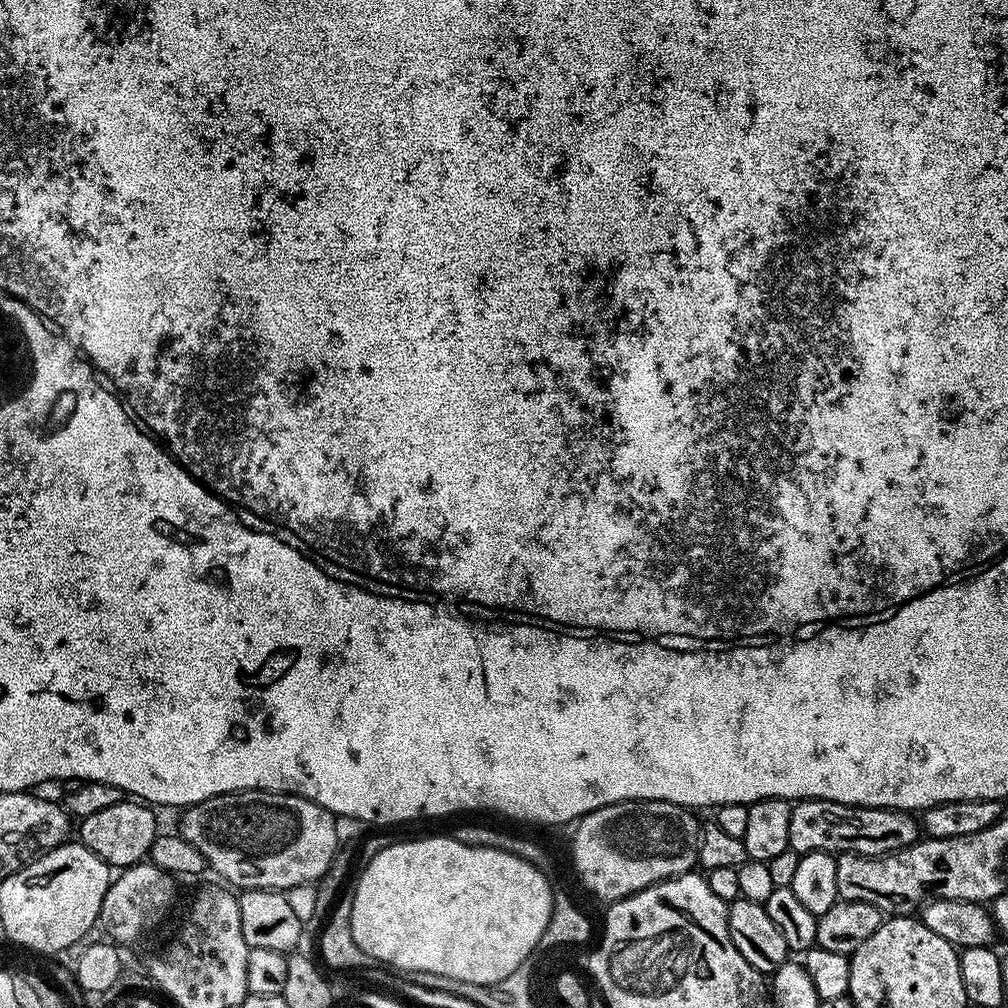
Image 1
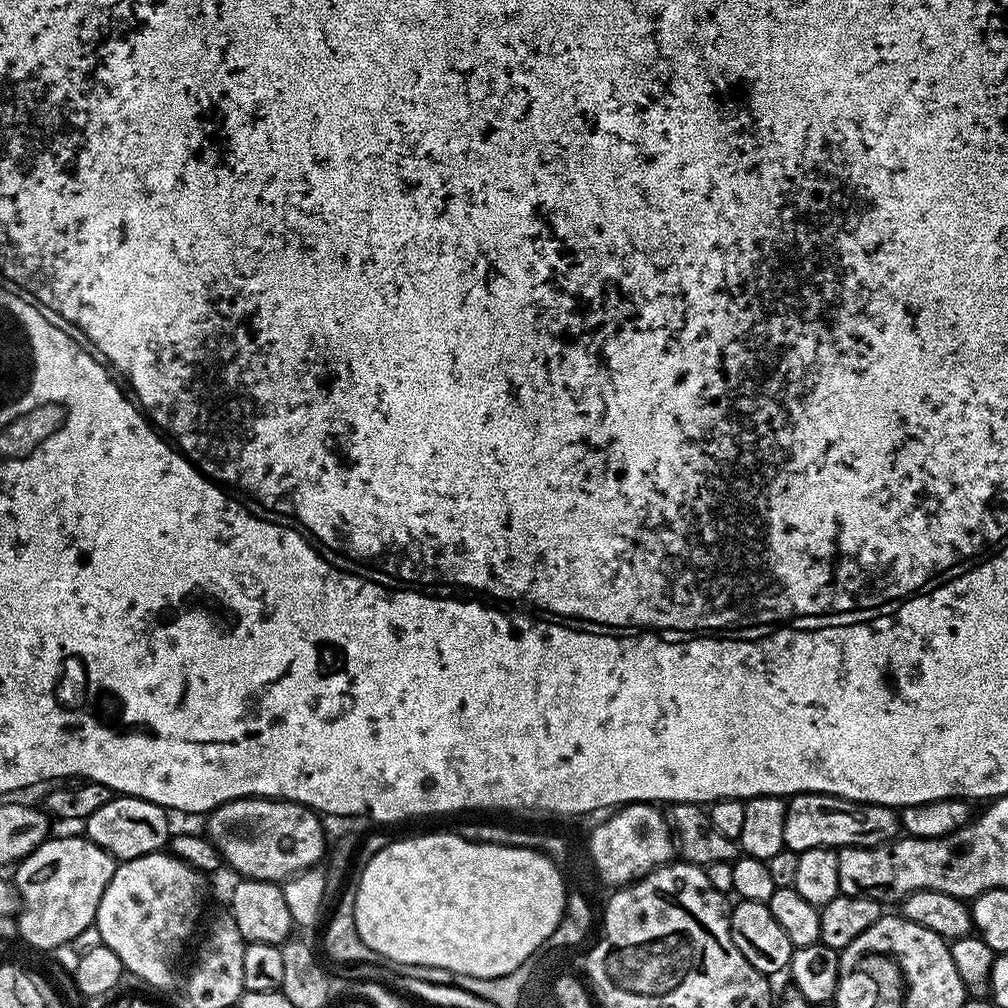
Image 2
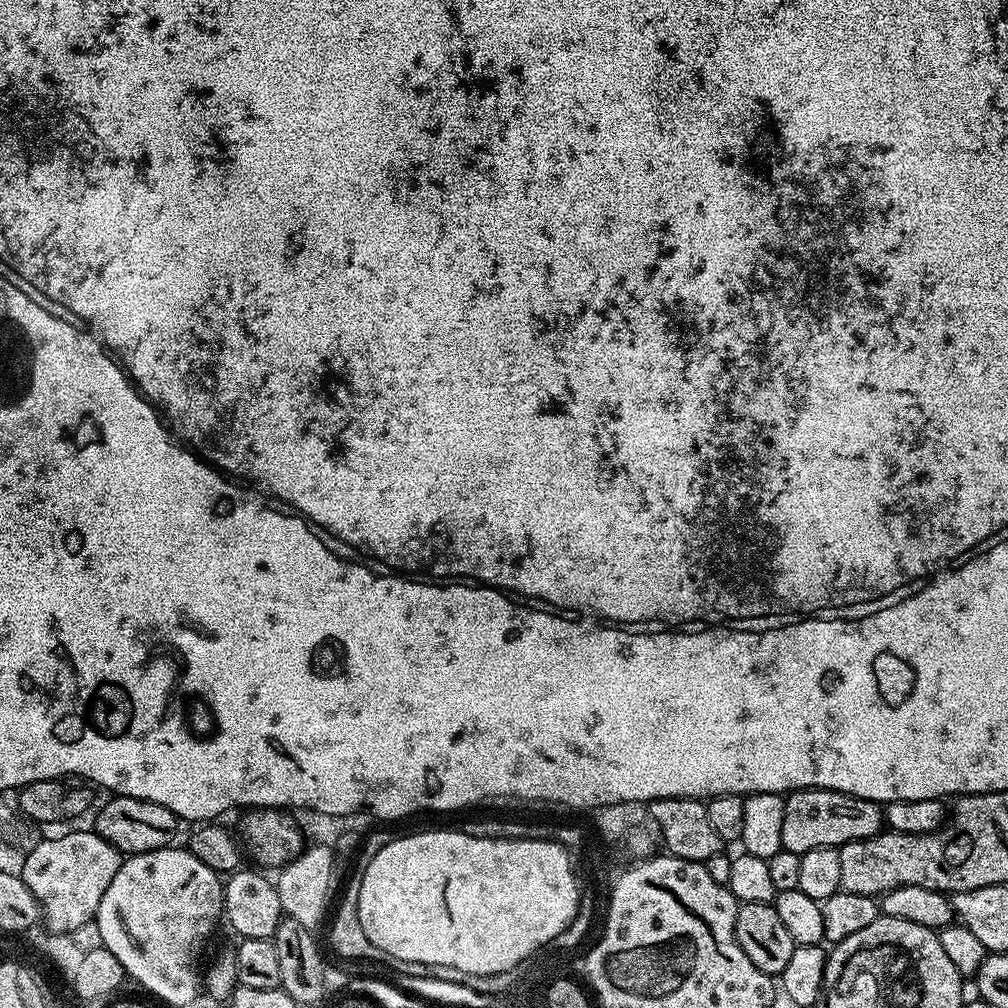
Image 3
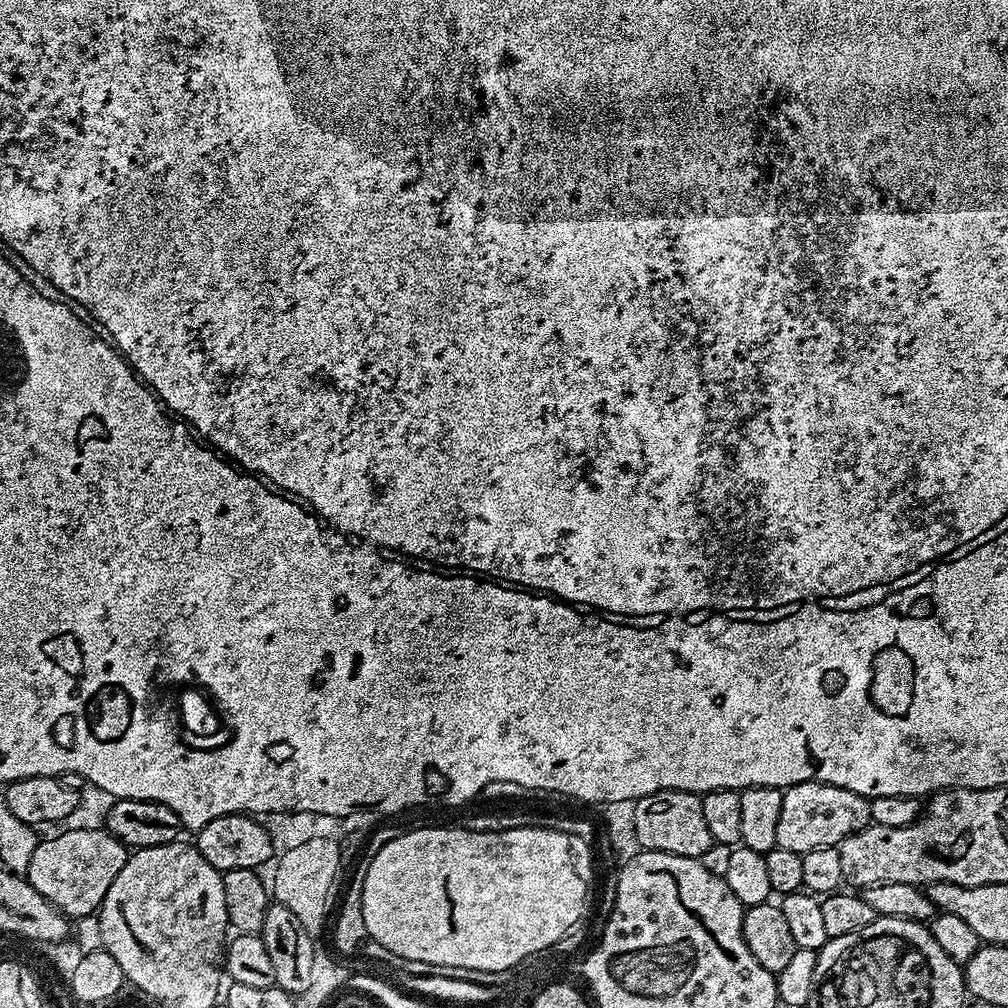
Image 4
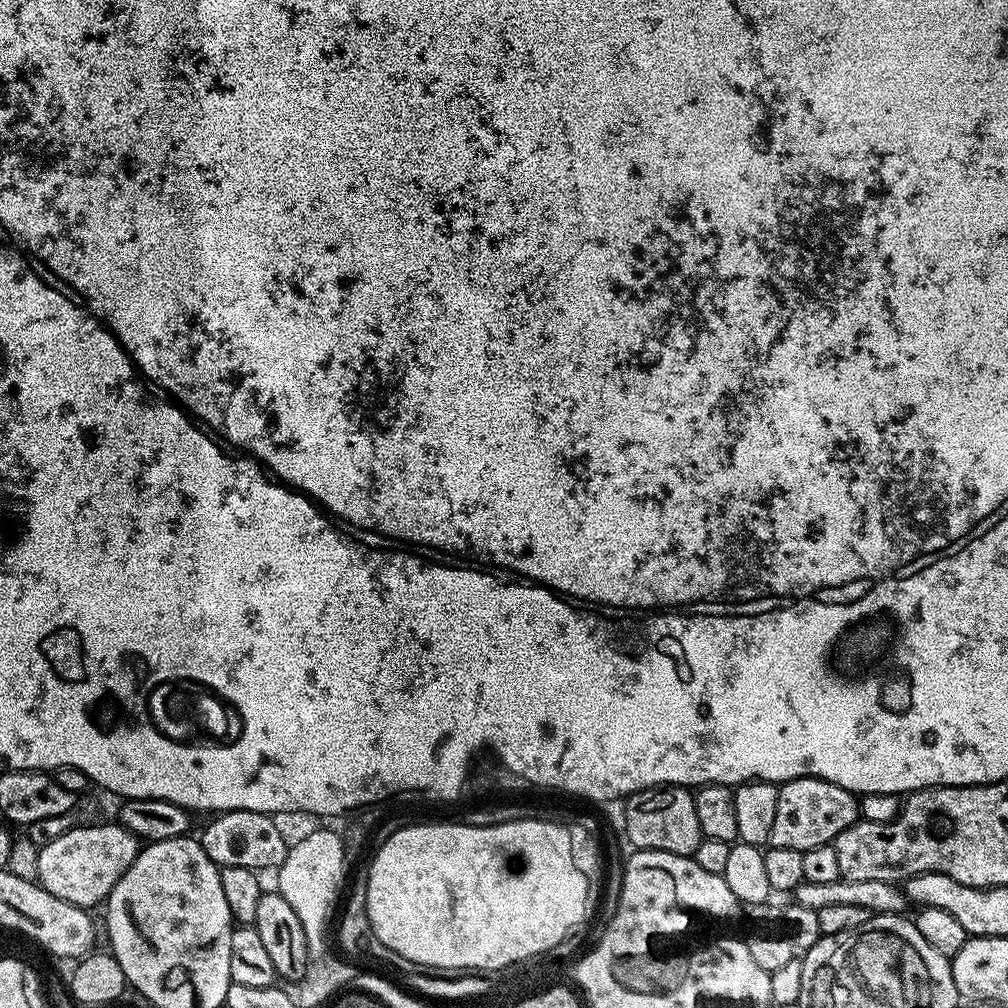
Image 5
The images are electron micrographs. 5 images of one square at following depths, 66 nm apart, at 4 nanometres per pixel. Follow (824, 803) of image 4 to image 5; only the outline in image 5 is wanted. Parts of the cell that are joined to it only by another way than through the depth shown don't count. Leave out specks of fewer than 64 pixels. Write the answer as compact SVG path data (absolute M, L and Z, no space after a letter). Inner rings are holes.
M803 776L797 780L786 780L779 785L778 811L774 817L774 830L770 830L768 844L790 846L799 852L810 850L836 841L842 830L861 819L857 797L842 786Z

